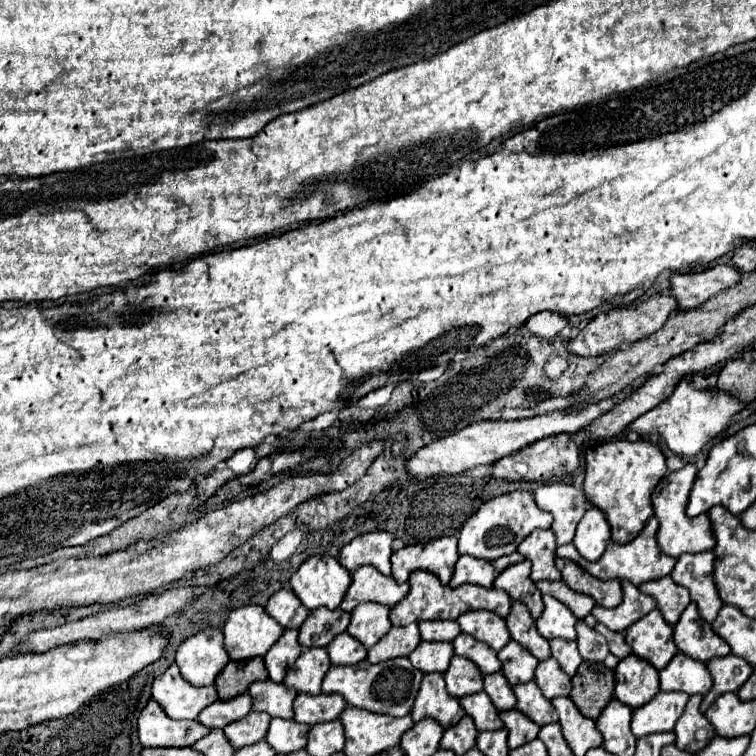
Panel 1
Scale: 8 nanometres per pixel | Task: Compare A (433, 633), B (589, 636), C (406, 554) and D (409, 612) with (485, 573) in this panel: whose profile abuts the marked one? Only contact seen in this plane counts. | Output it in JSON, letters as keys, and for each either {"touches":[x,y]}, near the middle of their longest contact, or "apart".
{"A":"apart","B":"apart","C":{"touches":[454,569]},"D":{"touches":[470,583]}}

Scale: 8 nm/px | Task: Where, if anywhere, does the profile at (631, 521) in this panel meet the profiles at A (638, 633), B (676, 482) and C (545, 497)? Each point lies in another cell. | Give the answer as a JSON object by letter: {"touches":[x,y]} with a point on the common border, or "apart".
{"A":"apart","B":{"touches":[652,492]},"C":{"touches":[585,496]}}

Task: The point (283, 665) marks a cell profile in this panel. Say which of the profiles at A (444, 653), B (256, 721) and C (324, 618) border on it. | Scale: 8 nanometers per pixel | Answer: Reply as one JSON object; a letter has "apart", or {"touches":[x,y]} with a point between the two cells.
{"A":"apart","B":"apart","C":{"touches":[298,640]}}

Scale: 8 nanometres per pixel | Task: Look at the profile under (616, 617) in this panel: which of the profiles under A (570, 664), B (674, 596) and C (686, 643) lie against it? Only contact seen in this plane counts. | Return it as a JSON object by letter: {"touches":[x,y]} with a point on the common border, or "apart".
{"A":"apart","B":{"touches":[649,595]},"C":"apart"}

